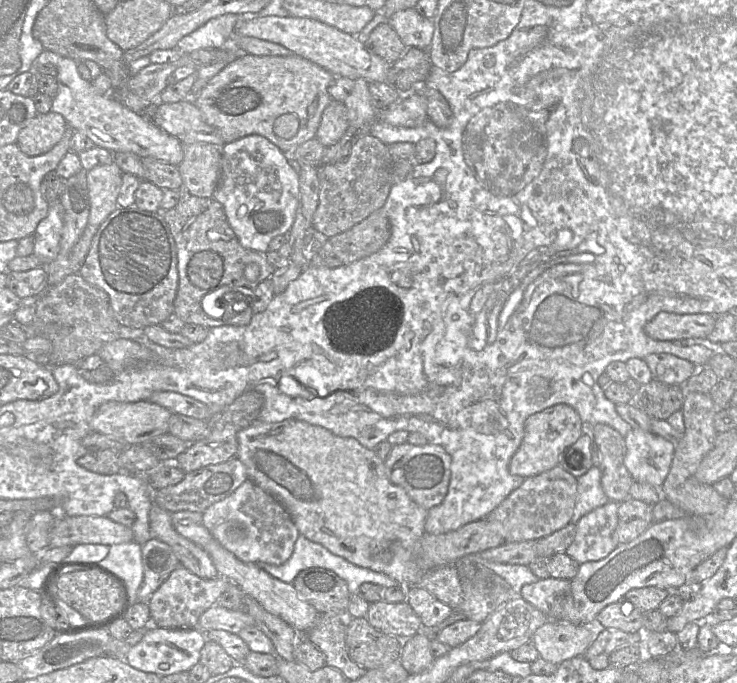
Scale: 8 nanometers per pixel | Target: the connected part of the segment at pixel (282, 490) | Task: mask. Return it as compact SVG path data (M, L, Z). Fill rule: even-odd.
M256 419L248 427L241 429L237 433L237 440L237 457L245 465L248 478L261 489L275 497L287 509L301 535L313 542L321 544L331 553L344 558L354 565L384 573L394 579L398 585L407 588L416 585L424 573L427 572L423 571L416 563L414 548L425 534L425 522L428 516L428 510L415 503L402 487L393 484L389 480L385 461L380 459L373 450L364 447L352 437L340 437L321 426L311 425L297 419L287 419L273 423Z

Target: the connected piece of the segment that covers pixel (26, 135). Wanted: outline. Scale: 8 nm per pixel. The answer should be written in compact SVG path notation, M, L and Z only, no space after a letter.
M56 112L37 113L18 134L16 144L28 156L39 156L51 150L63 137L68 124Z

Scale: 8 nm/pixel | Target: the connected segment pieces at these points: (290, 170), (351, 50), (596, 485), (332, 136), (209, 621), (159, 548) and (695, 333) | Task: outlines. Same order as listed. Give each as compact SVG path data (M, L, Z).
M258 134L224 144L221 154L220 178L212 197L223 205L228 222L241 245L266 253L270 251L269 244L273 238L291 231L300 205L299 172L292 167L281 149Z
M246 15L235 24L235 34L254 37L277 43L291 50L294 55L307 59L331 72L335 77L343 76L368 82L387 82L391 64L373 53L357 36L352 36L318 20L302 17L279 17Z
M593 465L577 478L577 498L571 523L577 524L584 515L609 501L601 485L600 468Z
M332 99L322 114L316 137L325 147L330 147L342 138L349 126L347 107Z
M215 604L200 616L197 628L204 633L225 630L238 635L242 629L254 625L254 619L248 612L233 611Z
M154 537L142 545L141 552L143 582L137 600L147 602L181 563L171 546Z
M660 312L644 326L644 332L660 341L707 338L714 329L716 319L712 314Z

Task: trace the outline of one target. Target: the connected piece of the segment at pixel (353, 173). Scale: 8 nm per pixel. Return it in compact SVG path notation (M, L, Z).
M365 133L352 146L349 156L333 164L321 164L318 167L320 181L319 205L312 217L312 228L328 238L343 233L368 218L386 203L393 185L394 159L388 145L380 139Z

